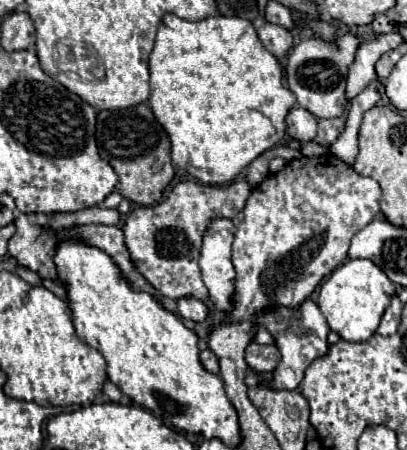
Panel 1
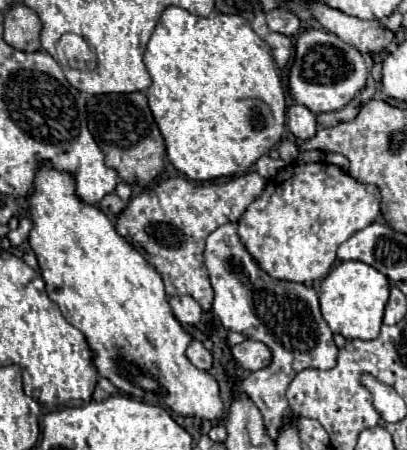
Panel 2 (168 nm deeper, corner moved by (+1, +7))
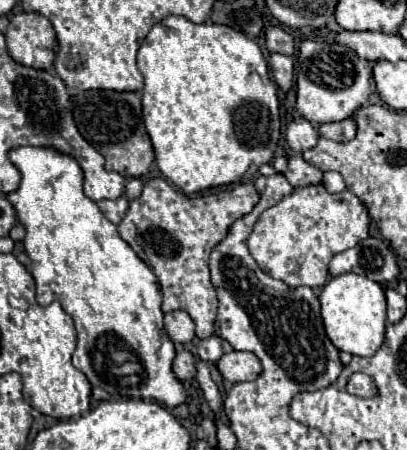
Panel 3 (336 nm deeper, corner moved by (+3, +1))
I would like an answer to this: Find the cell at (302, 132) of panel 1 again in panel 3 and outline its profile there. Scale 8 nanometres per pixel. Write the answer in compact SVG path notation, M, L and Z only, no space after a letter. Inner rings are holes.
M294 118L286 128L286 142L294 152L304 152L316 146L318 130L306 118Z

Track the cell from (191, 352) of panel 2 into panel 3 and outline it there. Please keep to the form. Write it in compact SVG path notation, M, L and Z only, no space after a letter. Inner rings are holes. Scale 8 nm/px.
M180 348L178 354L176 354L172 370L182 382L190 382L192 378L196 378L196 358L194 358L194 354Z

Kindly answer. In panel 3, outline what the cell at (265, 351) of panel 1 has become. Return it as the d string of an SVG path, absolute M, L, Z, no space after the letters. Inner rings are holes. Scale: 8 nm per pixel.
M228 352L218 360L220 374L230 382L256 380L262 372L262 364L252 352Z

